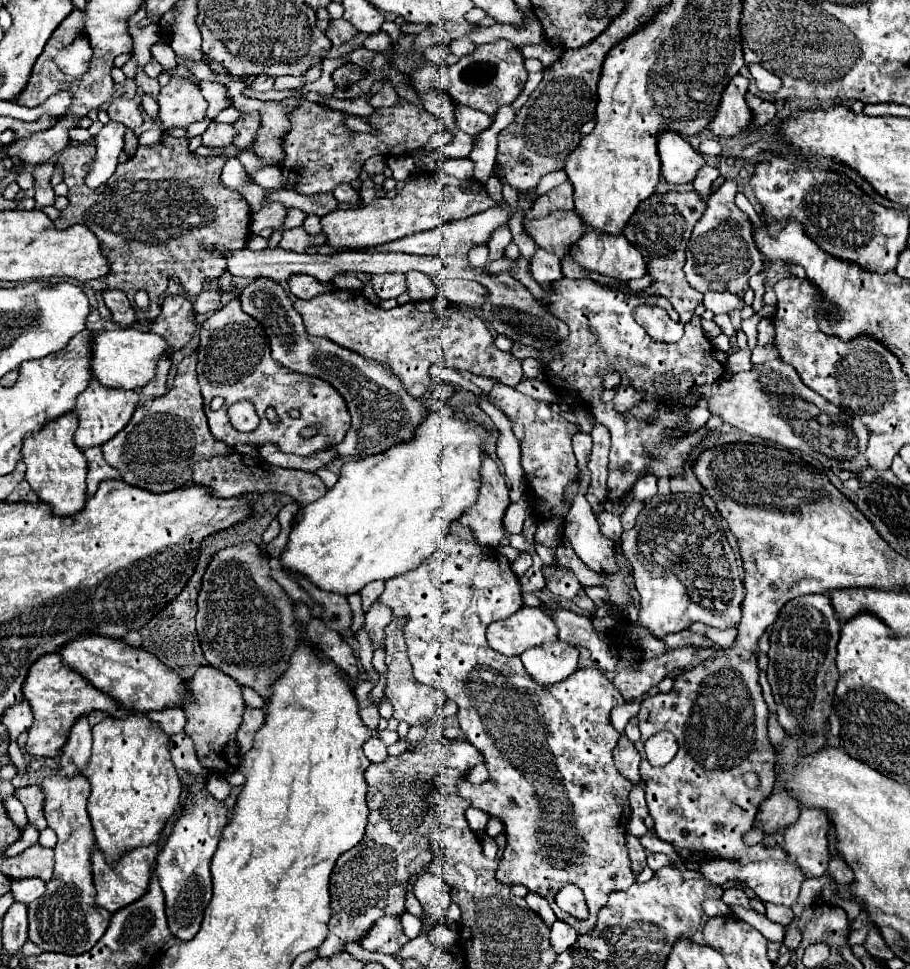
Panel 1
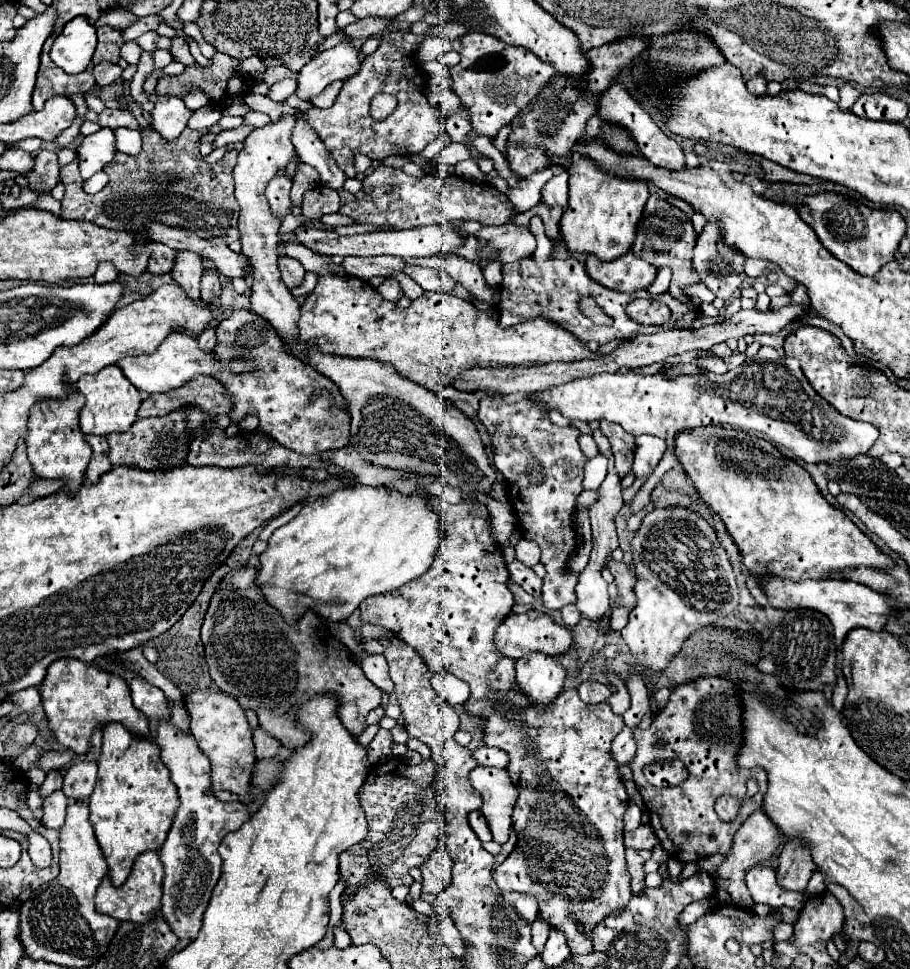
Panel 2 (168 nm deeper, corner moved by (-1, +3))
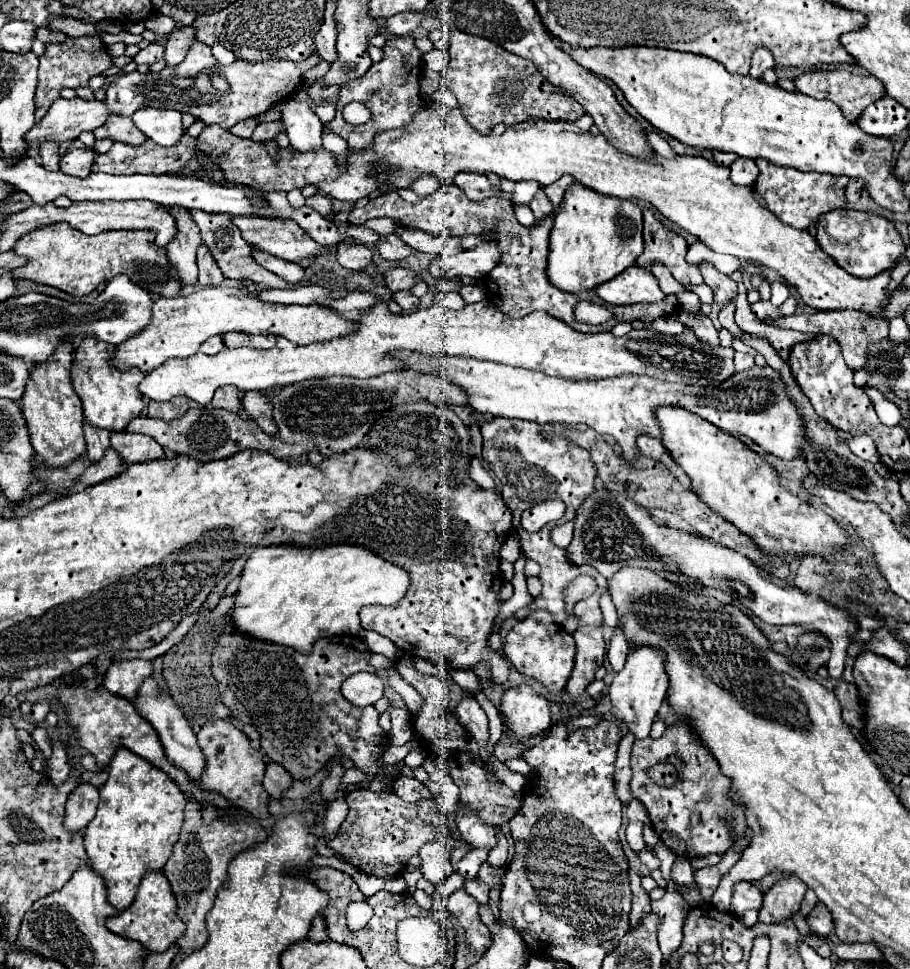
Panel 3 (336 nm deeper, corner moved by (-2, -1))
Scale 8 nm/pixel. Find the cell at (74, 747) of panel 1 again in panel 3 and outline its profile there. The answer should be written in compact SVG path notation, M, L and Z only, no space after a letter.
M80 783L76 791L68 797L66 803L66 819L64 825L68 831L80 831L84 829L96 815L98 807L98 787L92 783Z

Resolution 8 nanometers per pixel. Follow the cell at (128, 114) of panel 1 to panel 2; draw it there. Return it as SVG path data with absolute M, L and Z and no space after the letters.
M103 109L99 113L99 121L97 123L99 123L99 127L109 127L109 129L117 129L117 127L139 129L137 119L127 109Z

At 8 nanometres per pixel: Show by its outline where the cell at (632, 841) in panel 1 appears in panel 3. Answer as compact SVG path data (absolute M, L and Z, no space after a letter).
M630 869L628 875L630 875L632 895L634 895L634 899L632 899L632 911L630 911L630 925L636 927L636 925L640 923L640 919L650 911L650 897L648 897L648 893L644 891L644 887L642 887L642 883L640 883L638 871Z

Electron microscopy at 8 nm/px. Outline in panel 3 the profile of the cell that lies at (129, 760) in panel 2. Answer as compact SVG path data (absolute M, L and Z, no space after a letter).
M126 747L118 749L110 761L110 777L100 787L100 805L96 817L84 829L84 849L88 853L90 865L96 873L100 873L108 887L108 901L116 909L126 909L128 903L134 901L138 883L144 873L162 869L168 857L172 855L172 847L178 841L178 833L182 827L182 811L184 811L186 795L180 787L160 769L152 767L146 759L140 759Z

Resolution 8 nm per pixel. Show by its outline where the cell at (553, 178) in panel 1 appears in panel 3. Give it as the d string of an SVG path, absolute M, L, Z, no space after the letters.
M520 181L520 183L514 183L514 193L512 193L512 203L518 205L528 205L536 191L540 191L540 183L532 183L532 181Z

